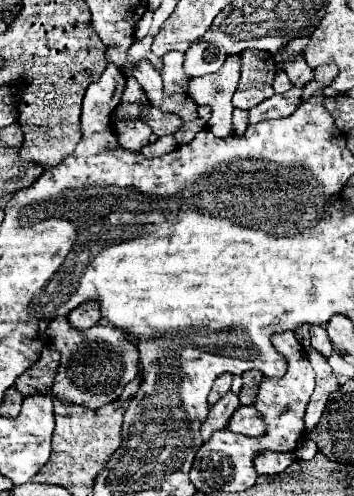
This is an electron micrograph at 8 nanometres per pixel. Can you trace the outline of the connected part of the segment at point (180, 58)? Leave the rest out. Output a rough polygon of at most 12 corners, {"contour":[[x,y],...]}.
{"contour":[[182,52],[162,56],[160,76],[164,92],[188,88]]}

